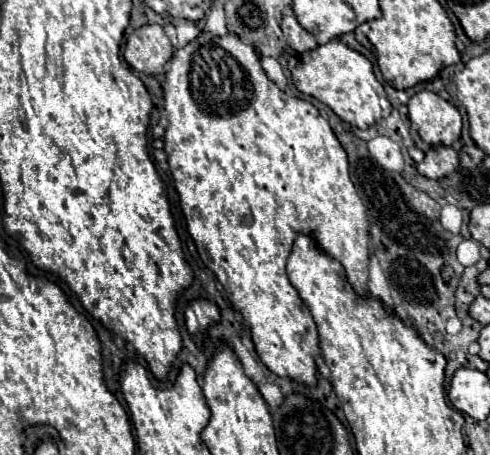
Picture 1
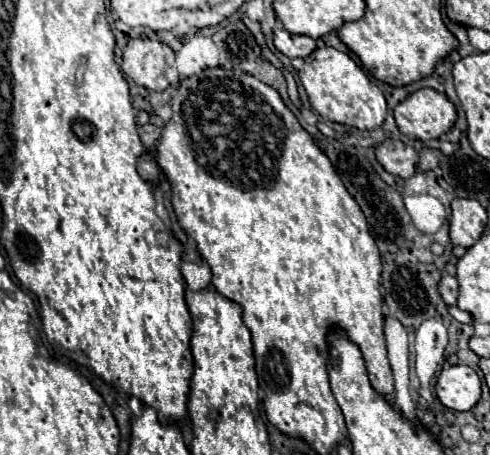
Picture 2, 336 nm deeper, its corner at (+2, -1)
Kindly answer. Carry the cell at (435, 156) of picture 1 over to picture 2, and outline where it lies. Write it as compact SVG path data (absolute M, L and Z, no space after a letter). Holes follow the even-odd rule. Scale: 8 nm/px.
M384 140L376 148L376 158L384 166L384 170L394 176L410 178L416 174L418 152L400 140Z

